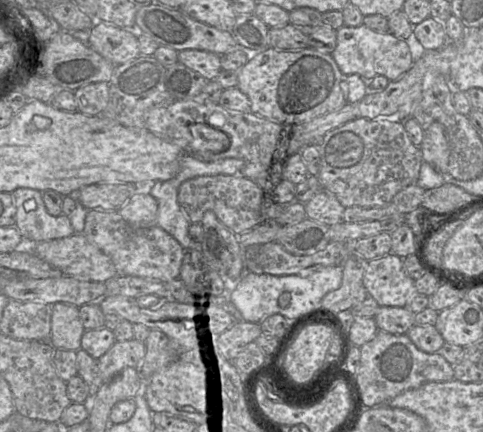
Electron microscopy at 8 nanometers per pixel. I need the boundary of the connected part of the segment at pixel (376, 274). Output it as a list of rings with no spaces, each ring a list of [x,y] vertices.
[[[392,252],[367,262],[363,284],[380,307],[407,307],[416,294],[414,280],[403,268],[403,259]]]

